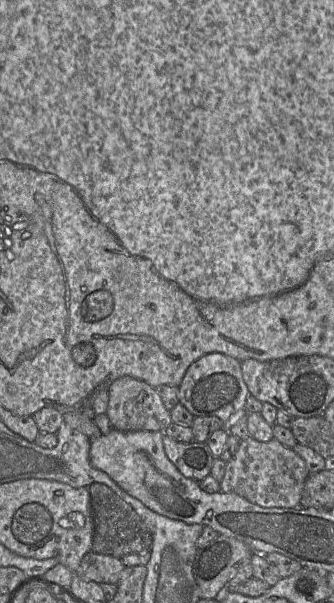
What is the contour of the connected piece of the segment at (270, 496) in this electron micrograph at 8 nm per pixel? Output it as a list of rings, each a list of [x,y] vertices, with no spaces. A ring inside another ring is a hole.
[[[249,436],[241,440],[234,456],[226,463],[221,491],[235,493],[264,508],[297,508],[309,477],[305,462],[275,438],[260,442]]]

